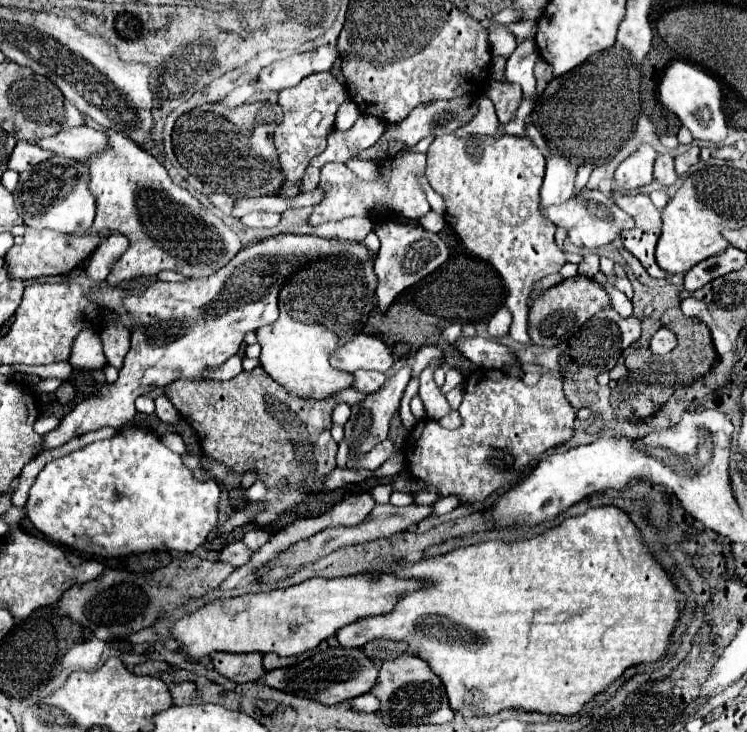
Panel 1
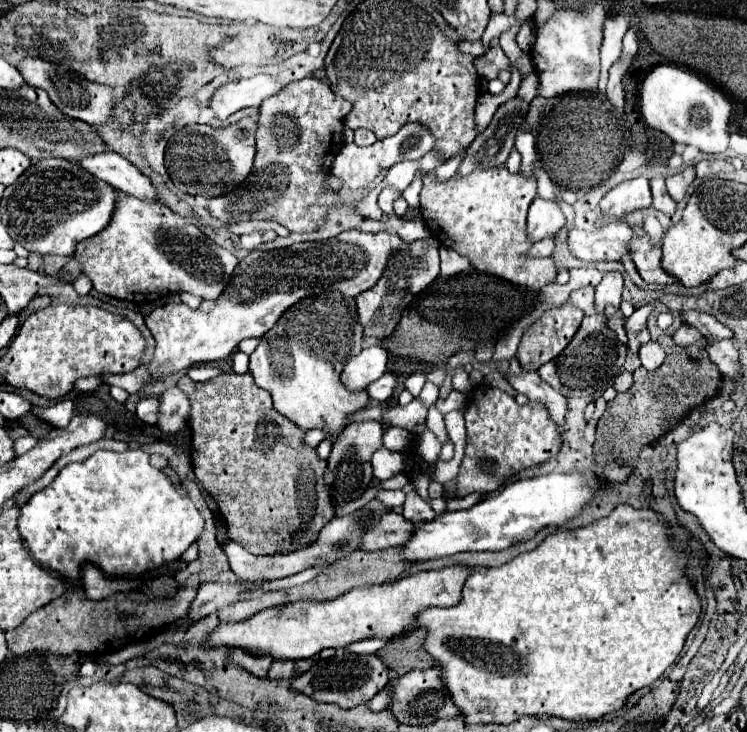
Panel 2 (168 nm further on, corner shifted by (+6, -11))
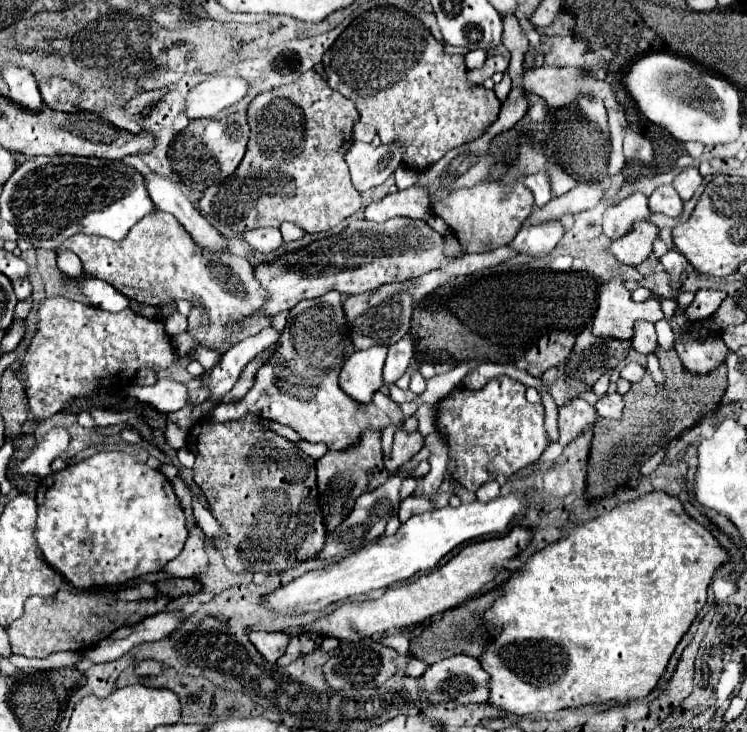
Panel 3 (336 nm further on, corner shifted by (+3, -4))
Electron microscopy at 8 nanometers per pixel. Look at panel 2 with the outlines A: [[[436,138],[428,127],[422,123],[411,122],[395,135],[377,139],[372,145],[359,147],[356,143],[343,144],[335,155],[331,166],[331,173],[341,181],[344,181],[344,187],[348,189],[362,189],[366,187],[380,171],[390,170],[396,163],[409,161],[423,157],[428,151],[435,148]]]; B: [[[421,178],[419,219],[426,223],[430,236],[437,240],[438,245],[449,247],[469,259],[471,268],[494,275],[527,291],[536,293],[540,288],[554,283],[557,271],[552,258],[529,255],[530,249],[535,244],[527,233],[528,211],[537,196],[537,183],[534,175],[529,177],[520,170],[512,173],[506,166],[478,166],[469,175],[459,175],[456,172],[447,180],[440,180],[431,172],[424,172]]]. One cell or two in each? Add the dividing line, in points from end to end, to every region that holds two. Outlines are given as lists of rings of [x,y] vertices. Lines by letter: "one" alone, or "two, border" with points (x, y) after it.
A: one
B: one

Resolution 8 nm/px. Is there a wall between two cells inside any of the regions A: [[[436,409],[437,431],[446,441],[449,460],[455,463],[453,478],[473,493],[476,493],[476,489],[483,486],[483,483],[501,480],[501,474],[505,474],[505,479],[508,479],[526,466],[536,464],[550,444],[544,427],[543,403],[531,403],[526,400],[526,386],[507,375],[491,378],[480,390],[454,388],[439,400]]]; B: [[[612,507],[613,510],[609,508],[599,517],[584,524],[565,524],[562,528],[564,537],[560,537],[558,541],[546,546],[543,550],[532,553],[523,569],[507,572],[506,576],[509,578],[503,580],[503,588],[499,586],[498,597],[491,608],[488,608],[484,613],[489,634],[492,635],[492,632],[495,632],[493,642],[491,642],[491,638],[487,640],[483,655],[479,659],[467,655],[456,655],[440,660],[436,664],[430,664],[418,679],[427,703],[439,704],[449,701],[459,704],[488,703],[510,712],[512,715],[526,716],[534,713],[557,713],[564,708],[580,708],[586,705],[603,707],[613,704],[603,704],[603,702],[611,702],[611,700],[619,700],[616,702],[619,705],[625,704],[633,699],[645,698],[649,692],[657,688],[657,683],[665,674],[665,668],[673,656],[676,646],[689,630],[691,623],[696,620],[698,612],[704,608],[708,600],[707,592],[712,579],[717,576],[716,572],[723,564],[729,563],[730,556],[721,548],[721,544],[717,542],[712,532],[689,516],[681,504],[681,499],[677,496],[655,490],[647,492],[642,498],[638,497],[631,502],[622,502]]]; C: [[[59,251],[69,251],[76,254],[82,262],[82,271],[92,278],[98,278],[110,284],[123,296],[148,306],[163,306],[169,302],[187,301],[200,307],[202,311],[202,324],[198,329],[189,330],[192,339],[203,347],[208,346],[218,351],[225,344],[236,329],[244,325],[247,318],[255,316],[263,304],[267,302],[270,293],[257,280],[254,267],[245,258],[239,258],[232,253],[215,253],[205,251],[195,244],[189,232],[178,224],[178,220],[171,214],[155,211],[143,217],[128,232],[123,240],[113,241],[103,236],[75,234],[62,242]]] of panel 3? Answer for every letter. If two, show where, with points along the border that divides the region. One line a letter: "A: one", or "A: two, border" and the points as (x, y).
A: one
B: two, border (478, 659), (480, 666), (490, 678), (488, 702)
C: one

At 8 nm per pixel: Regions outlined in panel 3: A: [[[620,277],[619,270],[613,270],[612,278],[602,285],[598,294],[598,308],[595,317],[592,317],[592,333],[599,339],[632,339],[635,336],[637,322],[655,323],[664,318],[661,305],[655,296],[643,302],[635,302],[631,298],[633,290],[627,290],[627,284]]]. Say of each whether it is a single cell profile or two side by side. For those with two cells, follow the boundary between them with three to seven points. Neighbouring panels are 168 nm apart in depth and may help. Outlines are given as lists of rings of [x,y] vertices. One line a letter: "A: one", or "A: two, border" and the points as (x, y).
A: one

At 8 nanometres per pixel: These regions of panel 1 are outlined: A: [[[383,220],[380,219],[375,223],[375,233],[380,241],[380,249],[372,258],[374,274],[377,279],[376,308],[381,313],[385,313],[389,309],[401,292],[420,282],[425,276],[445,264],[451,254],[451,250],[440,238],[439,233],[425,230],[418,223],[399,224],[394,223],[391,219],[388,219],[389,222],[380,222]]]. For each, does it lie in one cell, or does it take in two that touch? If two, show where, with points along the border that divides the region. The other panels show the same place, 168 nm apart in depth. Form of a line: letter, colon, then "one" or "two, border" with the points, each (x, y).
A: one

